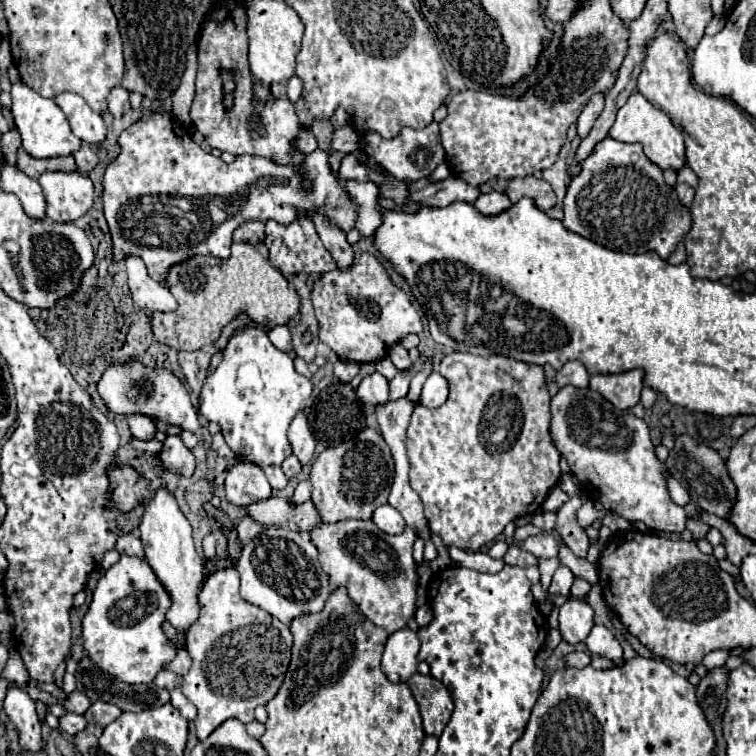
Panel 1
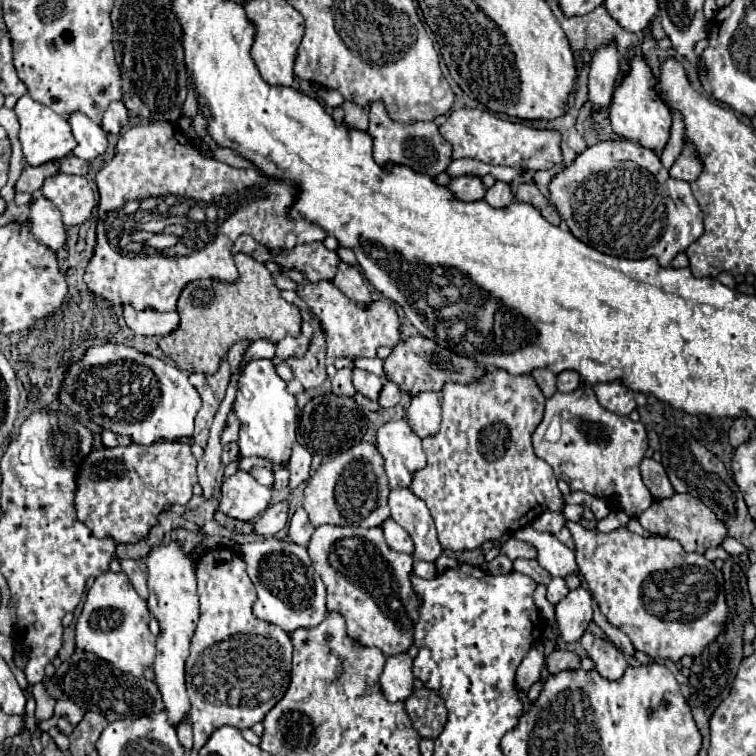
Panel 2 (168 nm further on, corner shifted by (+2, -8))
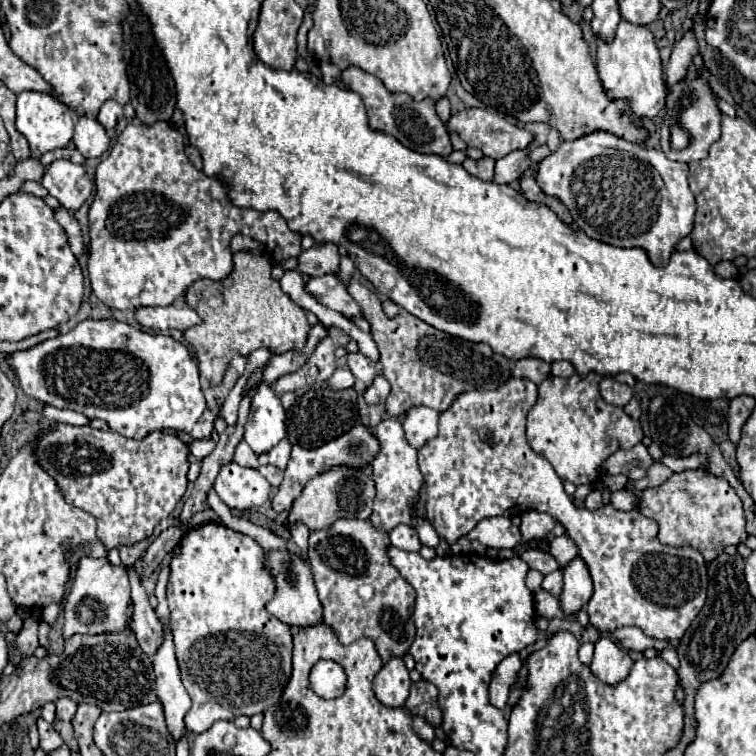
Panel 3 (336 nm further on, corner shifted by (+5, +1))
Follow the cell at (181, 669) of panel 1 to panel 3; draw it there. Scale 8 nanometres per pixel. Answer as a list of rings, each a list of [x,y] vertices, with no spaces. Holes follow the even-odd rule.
[[[168,628],[164,630],[164,642],[152,660],[156,674],[156,692],[158,692],[158,700],[164,706],[168,730],[174,740],[180,740],[188,732],[184,726],[184,716],[190,710],[190,696],[180,680],[172,634]]]

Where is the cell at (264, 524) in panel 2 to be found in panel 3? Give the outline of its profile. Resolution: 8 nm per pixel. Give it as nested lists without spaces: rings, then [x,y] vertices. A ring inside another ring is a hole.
[[[352,426],[346,434],[342,434],[340,438],[334,438],[332,442],[326,442],[320,448],[306,450],[302,446],[294,446],[288,468],[284,472],[284,482],[272,500],[272,508],[276,512],[288,510],[292,506],[292,502],[298,498],[298,494],[302,492],[302,488],[306,486],[306,482],[310,482],[310,478],[322,474],[322,470],[328,470],[330,466],[350,466],[356,470],[366,470],[372,464],[372,460],[376,458],[378,450],[380,450],[378,440],[374,438],[374,432],[368,426]]]

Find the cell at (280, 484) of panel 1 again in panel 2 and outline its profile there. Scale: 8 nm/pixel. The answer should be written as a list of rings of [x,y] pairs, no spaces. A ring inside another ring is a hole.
[[[253,467],[251,475],[265,487],[273,487],[273,471],[267,467]]]

